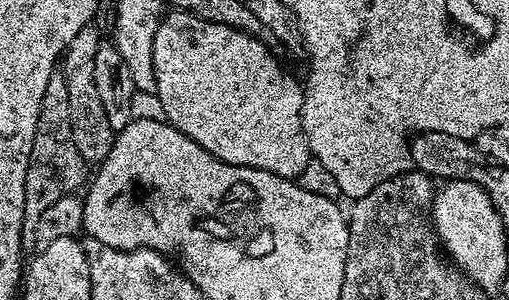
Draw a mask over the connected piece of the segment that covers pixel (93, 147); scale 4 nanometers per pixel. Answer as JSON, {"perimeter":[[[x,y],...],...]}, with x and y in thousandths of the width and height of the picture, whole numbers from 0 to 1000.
{"perimeter":[[[187,80],[161,90],[161,103],[153,103],[145,130],[138,130],[122,180],[122,240],[130,270],[130,307],[138,323],[141,473],[145,490],[153,490],[153,517],[161,517],[169,543],[204,537],[208,517],[216,517],[224,467],[216,397],[208,397],[208,370],[200,370],[200,330],[193,330],[193,290],[185,290],[185,183],[200,133],[200,113],[189,93]]]}

